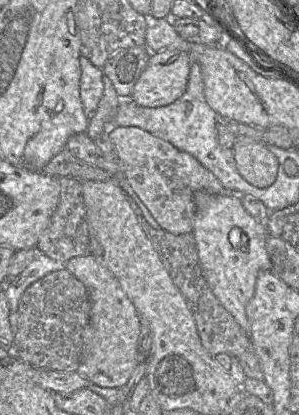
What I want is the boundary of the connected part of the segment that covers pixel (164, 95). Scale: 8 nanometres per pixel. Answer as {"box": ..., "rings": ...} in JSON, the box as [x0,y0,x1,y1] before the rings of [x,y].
{"box":[130,49,190,107],"rings":[[[176,49],[152,53],[130,94],[142,107],[161,107],[180,98],[187,86],[190,56]]]}

